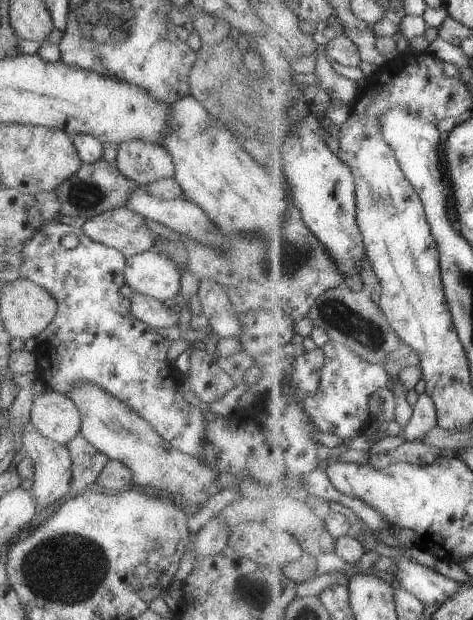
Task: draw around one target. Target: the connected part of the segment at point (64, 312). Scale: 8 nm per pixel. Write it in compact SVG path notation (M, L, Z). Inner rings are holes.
M54 220L47 221L16 253L21 254L21 266L17 268L19 276L45 288L57 304L53 320L34 337L36 371L47 389L66 394L77 382L85 380L123 402L133 414L147 420L151 428L173 448L191 456L199 456L203 452L207 423L202 411L183 400L179 394L178 385L183 374L167 364L170 340L160 336L157 329L137 320L131 314L131 301L119 294L119 288L125 284L123 269L126 258L123 254L87 238L79 228ZM66 234L77 238L75 248L67 249L61 245L61 237Z

